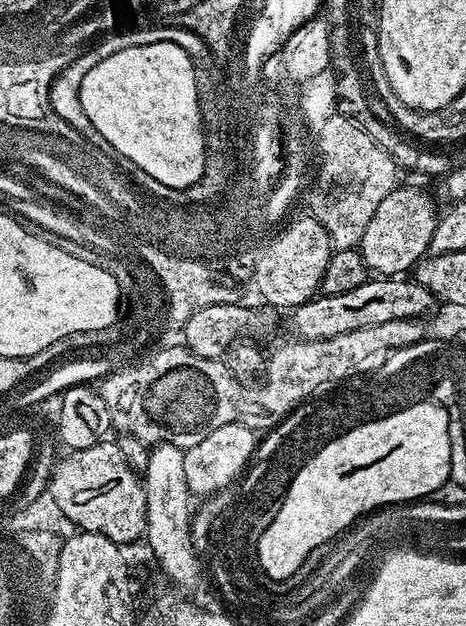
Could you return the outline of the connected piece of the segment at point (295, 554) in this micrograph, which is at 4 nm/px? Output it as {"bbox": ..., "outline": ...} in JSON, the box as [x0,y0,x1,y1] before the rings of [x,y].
{"bbox":[255,406,450,580],"outline":[[[438,406],[412,408],[412,412],[404,412],[404,416],[392,416],[392,420],[384,420],[384,424],[368,424],[368,428],[352,432],[352,436],[344,436],[344,440],[336,440],[332,448],[324,448],[324,452],[320,452],[320,456],[316,456],[316,460],[312,460],[304,472],[300,472],[296,488],[286,489],[276,510],[276,517],[259,533],[255,548],[262,571],[274,580],[286,580],[295,576],[315,548],[328,543],[331,545],[343,528],[348,530],[353,527],[352,516],[356,516],[356,512],[364,512],[364,508],[372,508],[372,504],[380,504],[380,500],[400,500],[400,496],[413,499],[420,496],[420,492],[425,492],[428,496],[432,490],[448,482],[449,419],[450,414],[440,412]]]}

